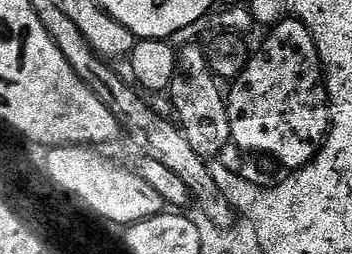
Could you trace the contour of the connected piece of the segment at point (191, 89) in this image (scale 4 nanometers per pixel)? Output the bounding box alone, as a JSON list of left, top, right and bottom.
[169,45,232,159]

